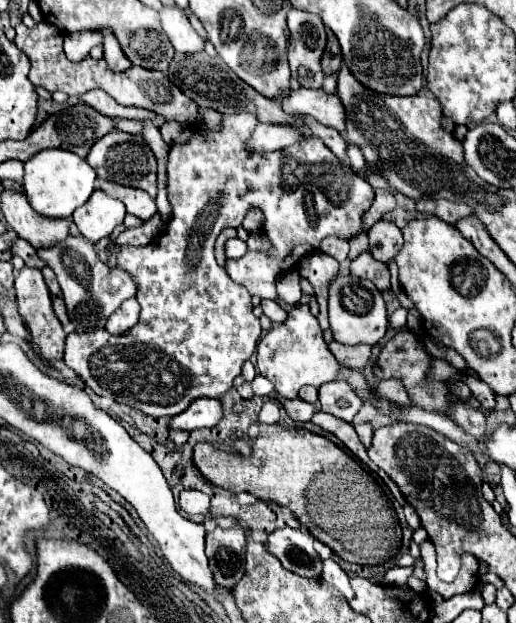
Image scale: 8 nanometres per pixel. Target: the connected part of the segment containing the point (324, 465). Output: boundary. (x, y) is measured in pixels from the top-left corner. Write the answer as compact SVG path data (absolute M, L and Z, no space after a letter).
M270 425L270 435L260 435L254 439L250 457L226 453L212 445L198 443L194 447L194 465L216 487L232 493L246 491L252 493L256 499L274 501L288 507L316 539L320 539L340 559L348 563L384 565L386 561L394 559L394 555L402 547L402 527L398 523L398 515L376 479L330 439L314 435L308 429L286 429L282 425Z

